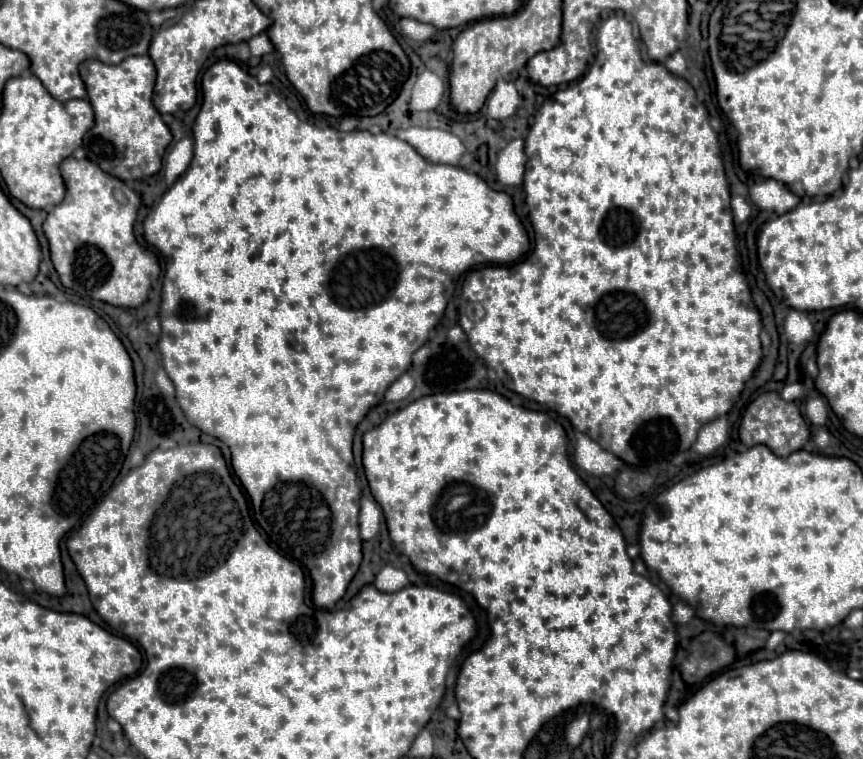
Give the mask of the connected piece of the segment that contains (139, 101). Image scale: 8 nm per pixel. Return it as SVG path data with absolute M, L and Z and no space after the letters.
M146 54L128 56L118 66L100 60L84 60L78 70L96 116L96 124L84 136L82 148L86 150L86 158L124 182L156 174L162 168L162 156L172 142L172 134L152 104L156 80L152 60Z

